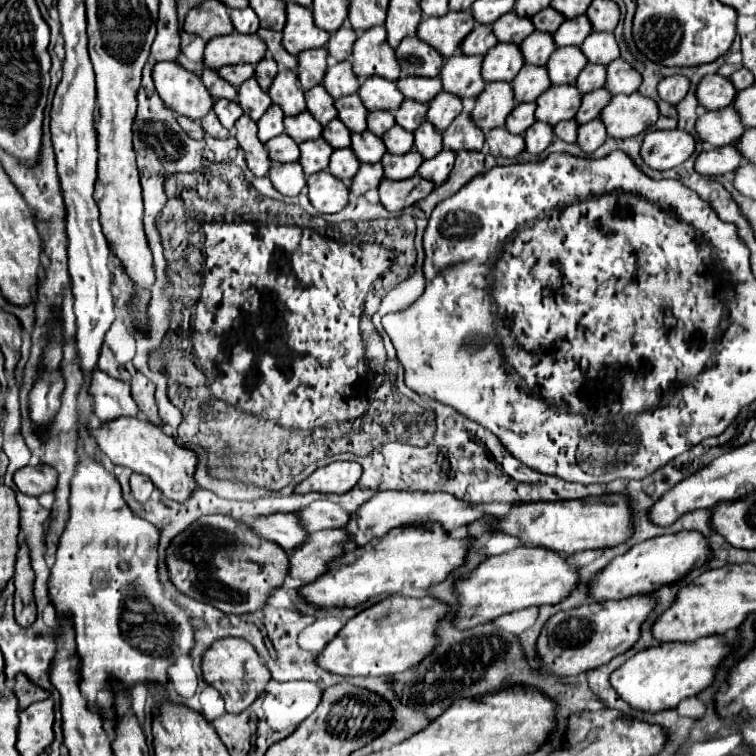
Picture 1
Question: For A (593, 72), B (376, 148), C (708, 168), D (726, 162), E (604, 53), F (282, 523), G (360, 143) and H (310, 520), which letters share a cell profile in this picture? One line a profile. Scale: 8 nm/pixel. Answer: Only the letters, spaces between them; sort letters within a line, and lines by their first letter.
A
B G
C D
E
F
H

